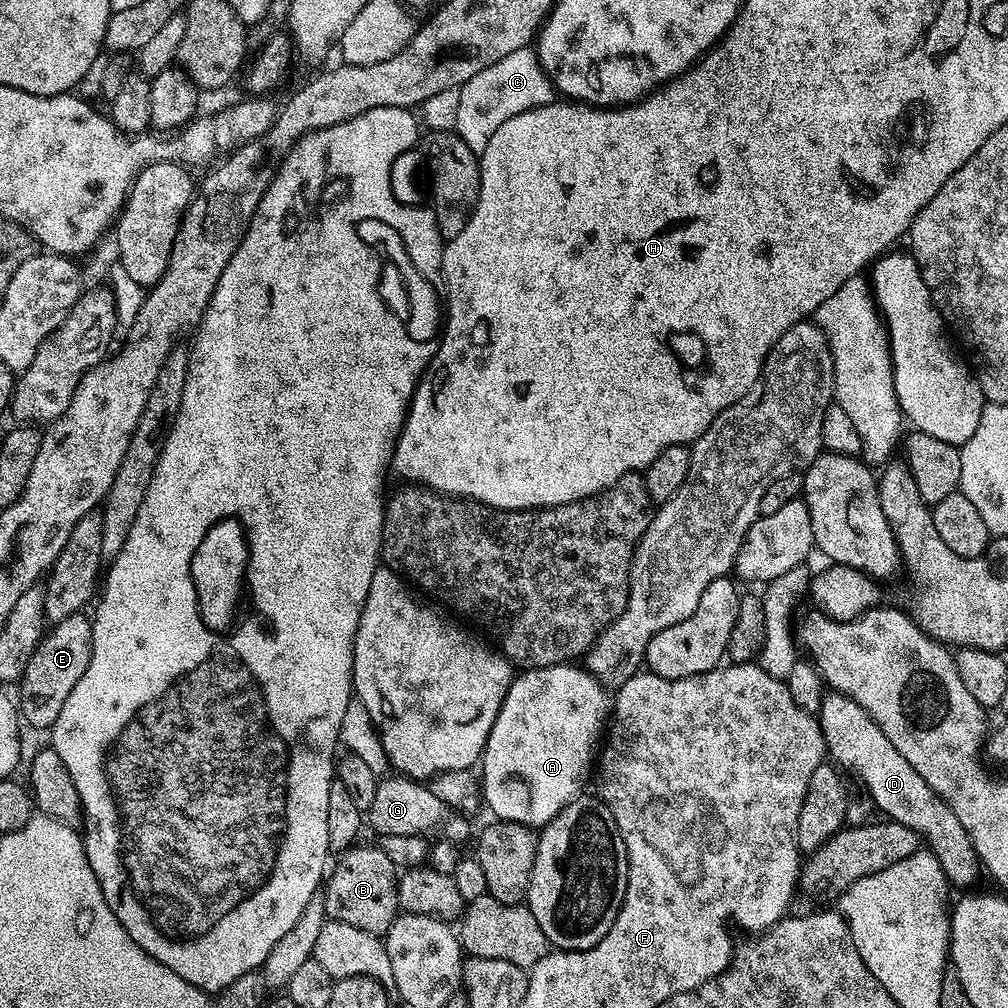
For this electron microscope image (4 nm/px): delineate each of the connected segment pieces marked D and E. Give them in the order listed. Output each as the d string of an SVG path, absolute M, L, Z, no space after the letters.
M829 691L820 704L818 719L827 755L849 777L857 776L864 783L877 810L884 812L880 814L914 830L923 838L927 851L938 858L938 866L942 866L949 885L956 887L957 884L964 888L960 890L971 889L975 885L972 883L982 876L982 865L974 850L974 842L970 842L970 834L966 834L966 826L958 822L958 817L947 802L937 792L930 790L930 786L926 786L926 778L922 778L922 774L918 774L918 770L914 770L914 766L910 766L910 762L898 754L890 738L882 734L878 722L874 722L874 718L870 718L870 714L866 714L858 702L833 691Z
M77 614L66 618L43 633L39 646L26 666L24 679L18 684L18 708L27 723L29 720L36 728L51 729L58 718L58 710L62 710L62 702L70 698L70 690L74 690L74 686L78 686L78 678L86 674L91 653L92 621L87 615Z

